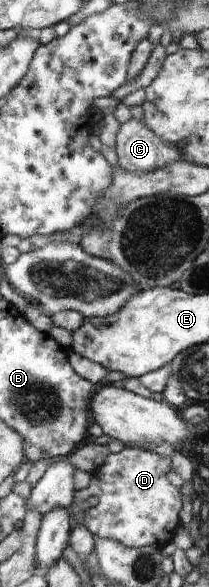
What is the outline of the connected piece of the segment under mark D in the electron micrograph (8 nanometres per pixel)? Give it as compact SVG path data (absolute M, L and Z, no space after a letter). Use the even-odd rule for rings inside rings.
M124 448L118 453L109 454L105 461L92 475L89 485L74 493L75 502L86 507L84 526L100 538L109 538L130 548L151 546L162 550L170 541L174 541L176 532L181 527L179 511L182 501L179 483L172 477L172 458L144 448ZM97 497L97 505L87 507L86 501Z

